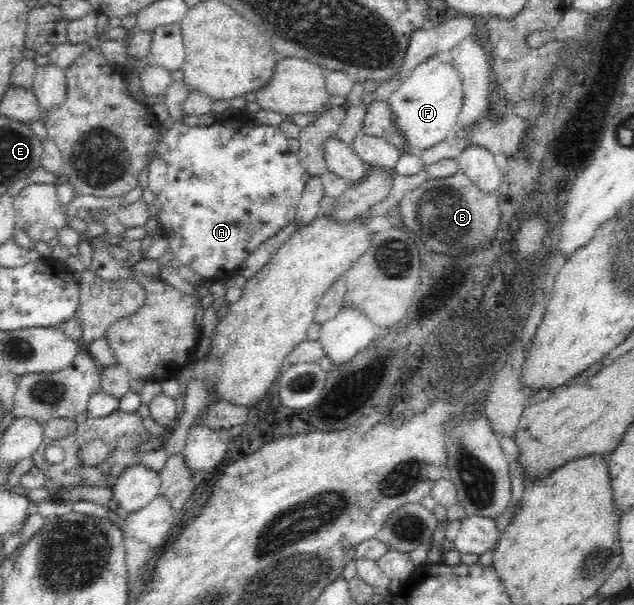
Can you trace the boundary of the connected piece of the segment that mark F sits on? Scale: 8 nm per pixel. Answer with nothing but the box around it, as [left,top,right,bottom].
[390,56,462,153]

